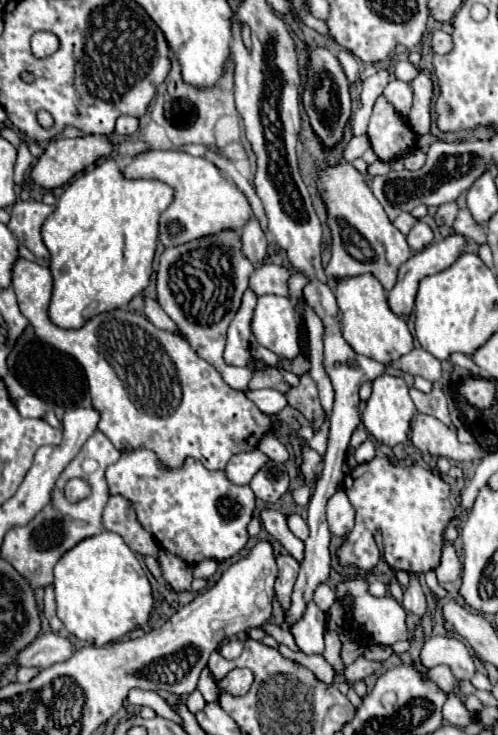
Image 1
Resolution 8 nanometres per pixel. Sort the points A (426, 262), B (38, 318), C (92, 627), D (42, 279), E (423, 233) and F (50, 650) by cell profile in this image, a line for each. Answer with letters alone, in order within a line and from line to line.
A
B D
C
E
F

